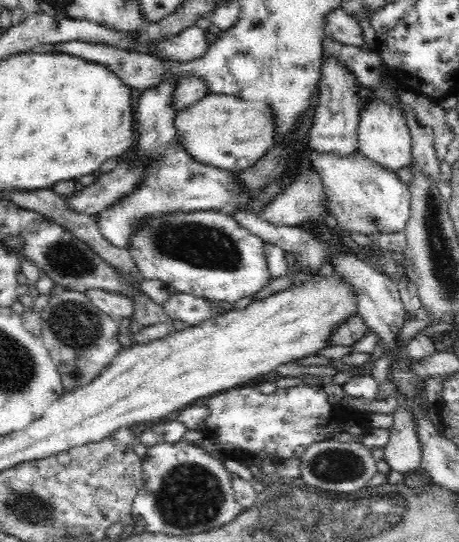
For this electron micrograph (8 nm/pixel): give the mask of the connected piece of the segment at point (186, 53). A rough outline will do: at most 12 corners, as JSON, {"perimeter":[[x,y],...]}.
{"perimeter":[[197,26],[160,43],[156,58],[188,63],[211,46]]}

